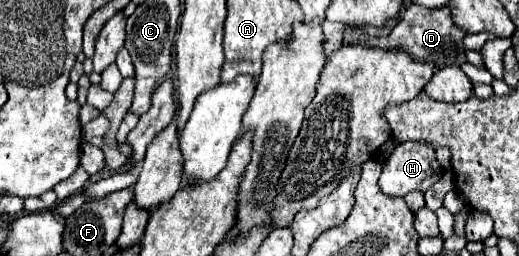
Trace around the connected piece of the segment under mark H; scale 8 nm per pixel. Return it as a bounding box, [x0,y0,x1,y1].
[378,141,442,197]

